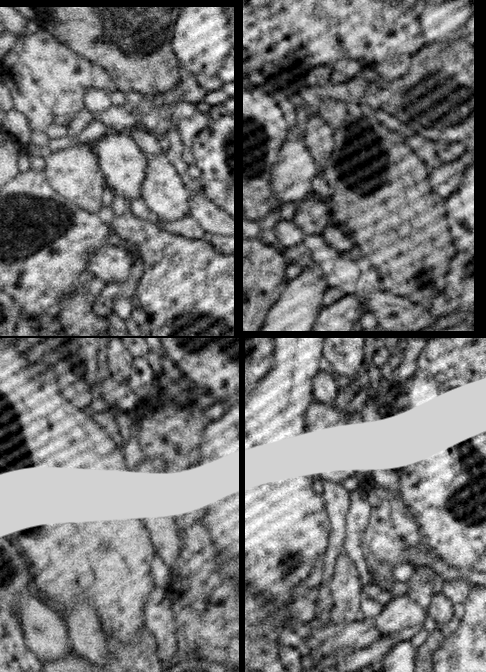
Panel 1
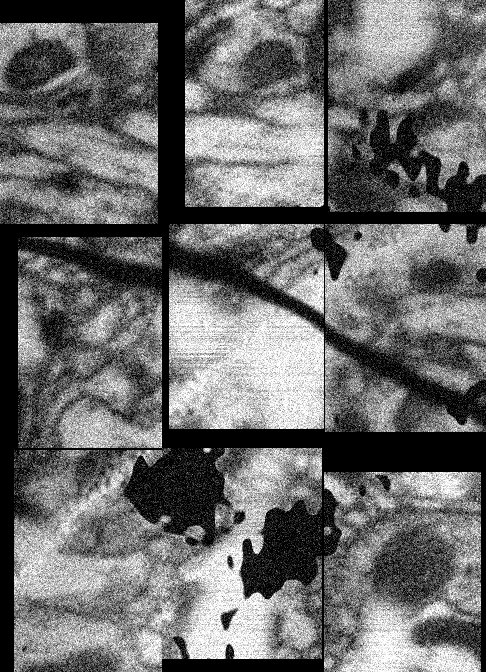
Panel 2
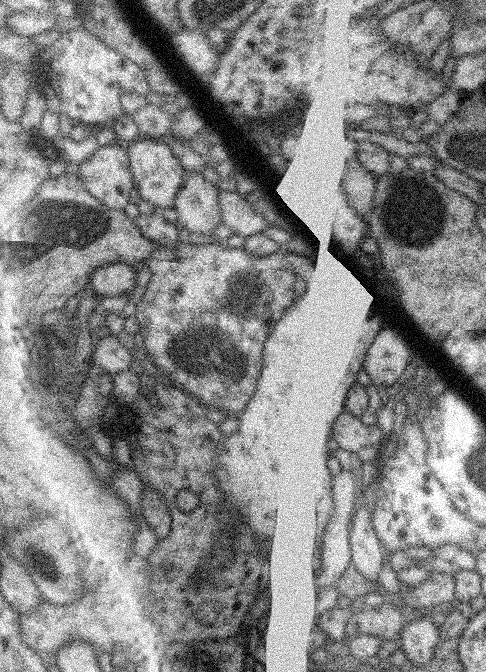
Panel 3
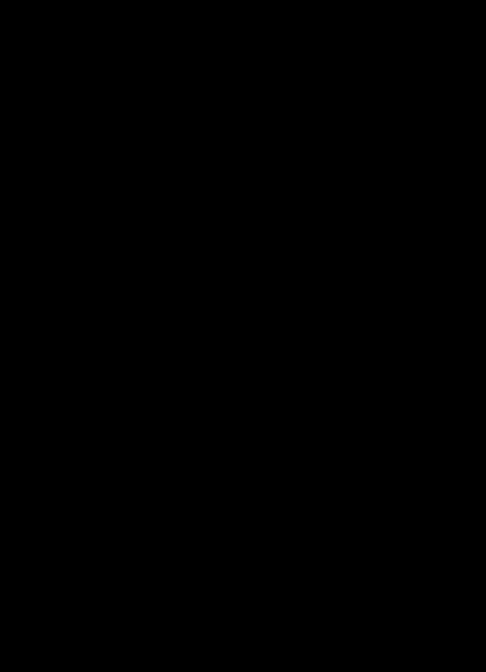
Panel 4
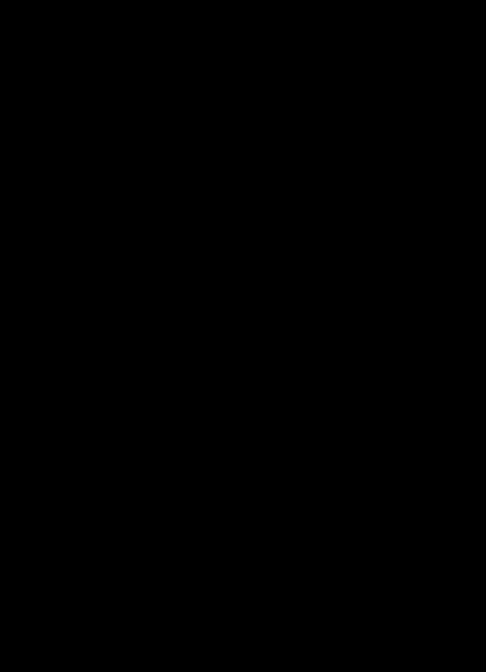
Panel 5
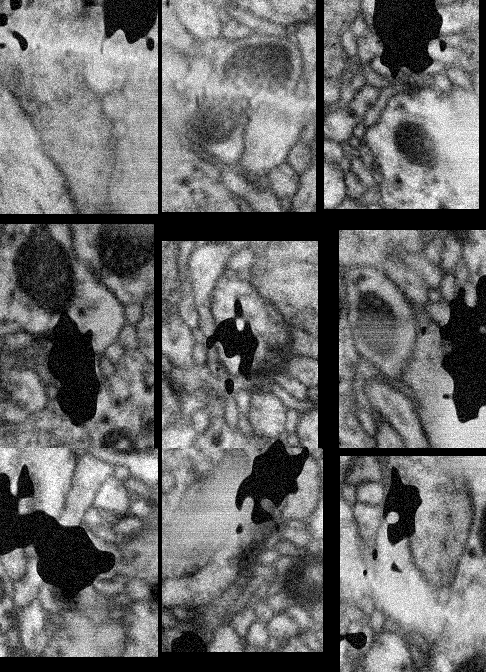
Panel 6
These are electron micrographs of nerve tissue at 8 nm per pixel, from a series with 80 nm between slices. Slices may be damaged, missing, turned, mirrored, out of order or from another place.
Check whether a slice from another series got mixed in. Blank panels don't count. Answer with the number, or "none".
2

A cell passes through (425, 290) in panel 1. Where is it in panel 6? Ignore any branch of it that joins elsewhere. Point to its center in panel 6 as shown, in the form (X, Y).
(431, 484)

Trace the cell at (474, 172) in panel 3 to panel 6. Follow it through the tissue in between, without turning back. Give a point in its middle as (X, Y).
(146, 559)

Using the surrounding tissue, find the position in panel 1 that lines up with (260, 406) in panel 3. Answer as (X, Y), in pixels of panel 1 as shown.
(262, 393)

